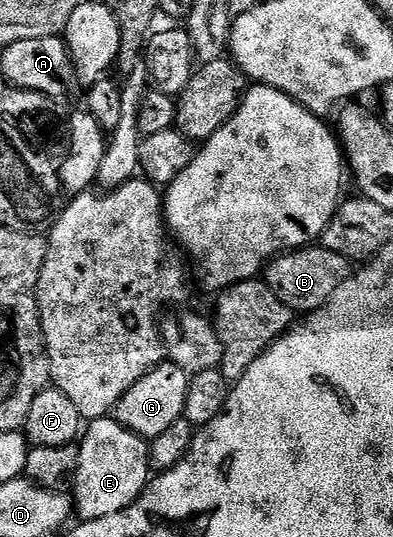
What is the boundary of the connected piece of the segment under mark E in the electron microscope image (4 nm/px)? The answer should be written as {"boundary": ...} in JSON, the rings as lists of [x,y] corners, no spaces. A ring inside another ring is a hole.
{"boundary":[[[113,416],[98,417],[85,426],[80,437],[80,444],[76,449],[76,464],[72,474],[72,486],[74,485],[74,497],[72,496],[72,509],[79,513],[82,521],[100,519],[104,515],[118,513],[137,501],[142,490],[148,484],[148,445],[143,438],[123,428]]]}

